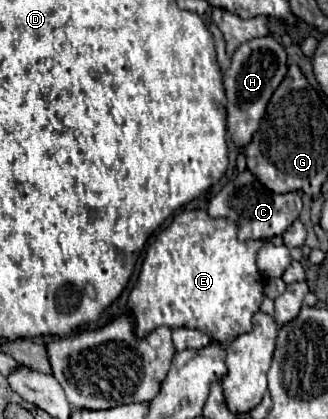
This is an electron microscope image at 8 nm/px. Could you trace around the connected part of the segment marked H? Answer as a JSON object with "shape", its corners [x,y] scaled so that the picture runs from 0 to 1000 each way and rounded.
{"shape":[[[832,86],[765,91],[723,115],[723,124],[704,138],[704,158],[680,181],[680,205],[692,224],[692,305],[704,310],[704,329],[723,348],[753,348],[771,315],[790,305],[826,224],[857,200],[869,177],[875,129]]]}

